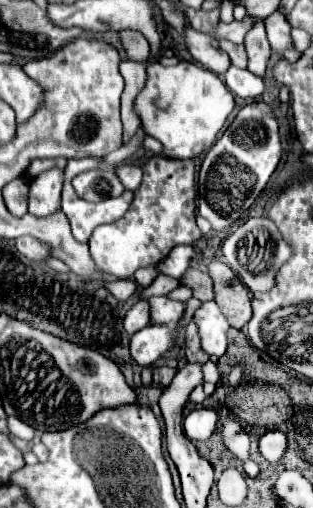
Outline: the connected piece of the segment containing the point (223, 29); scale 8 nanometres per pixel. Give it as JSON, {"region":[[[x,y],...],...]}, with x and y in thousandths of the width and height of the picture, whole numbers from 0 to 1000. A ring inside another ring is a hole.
{"region":[[[783,31],[770,43],[757,43],[757,39],[744,39],[738,47],[700,47],[693,51],[693,59],[687,59],[687,67],[700,71],[700,75],[725,75],[725,79],[738,79],[738,83],[751,83],[751,87],[770,87],[776,83],[776,75],[783,75],[783,67],[796,63],[796,55],[815,47],[815,39],[821,35],[808,35],[808,31]]]}

